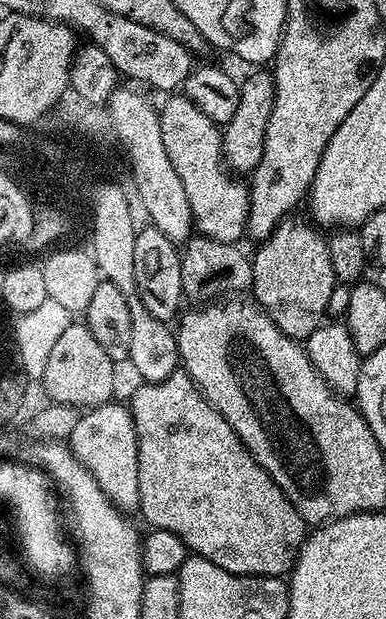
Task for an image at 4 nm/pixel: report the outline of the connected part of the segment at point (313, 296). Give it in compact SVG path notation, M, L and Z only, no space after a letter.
M291 214L281 220L272 230L272 234L257 245L258 253L253 253L254 286L253 299L276 322L276 326L292 339L304 342L327 319L326 311L330 308L330 299L334 296L336 281L332 274L332 258L327 237L317 227L311 226L305 219L297 220L297 215Z

